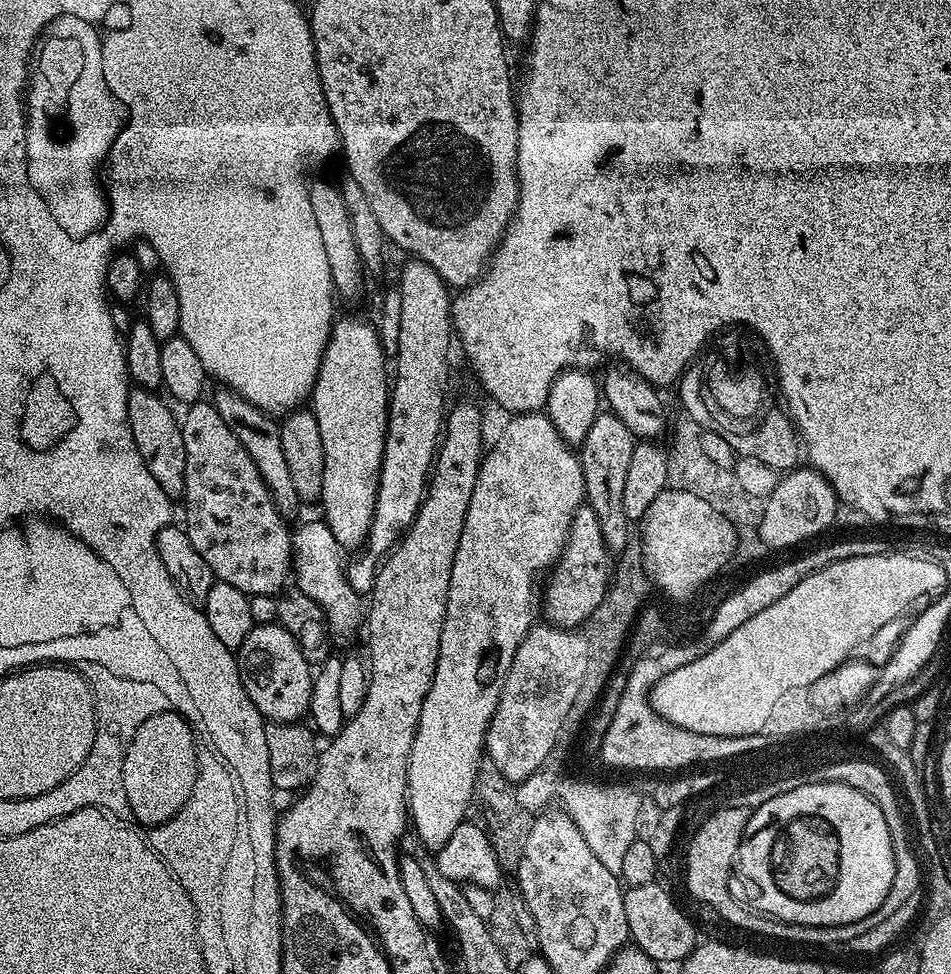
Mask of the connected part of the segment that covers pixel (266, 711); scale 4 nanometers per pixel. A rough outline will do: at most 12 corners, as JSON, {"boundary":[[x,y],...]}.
{"boundary":[[277,622],[235,649],[265,721],[307,713],[314,672]]}

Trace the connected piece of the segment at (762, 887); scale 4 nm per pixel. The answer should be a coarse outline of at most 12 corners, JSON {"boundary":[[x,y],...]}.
{"boundary":[[799,786],[758,805],[744,901],[838,927],[896,869],[871,796]]}

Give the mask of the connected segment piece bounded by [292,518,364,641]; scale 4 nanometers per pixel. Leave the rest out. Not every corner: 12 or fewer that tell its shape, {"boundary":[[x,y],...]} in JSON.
{"boundary":[[323,519],[292,532],[294,586],[322,606],[329,637],[364,622],[343,549]]}

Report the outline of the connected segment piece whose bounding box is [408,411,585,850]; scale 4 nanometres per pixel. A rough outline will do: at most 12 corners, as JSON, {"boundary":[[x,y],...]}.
{"boundary":[[543,411],[481,459],[408,759],[431,850],[465,823],[540,571],[585,503]]}

